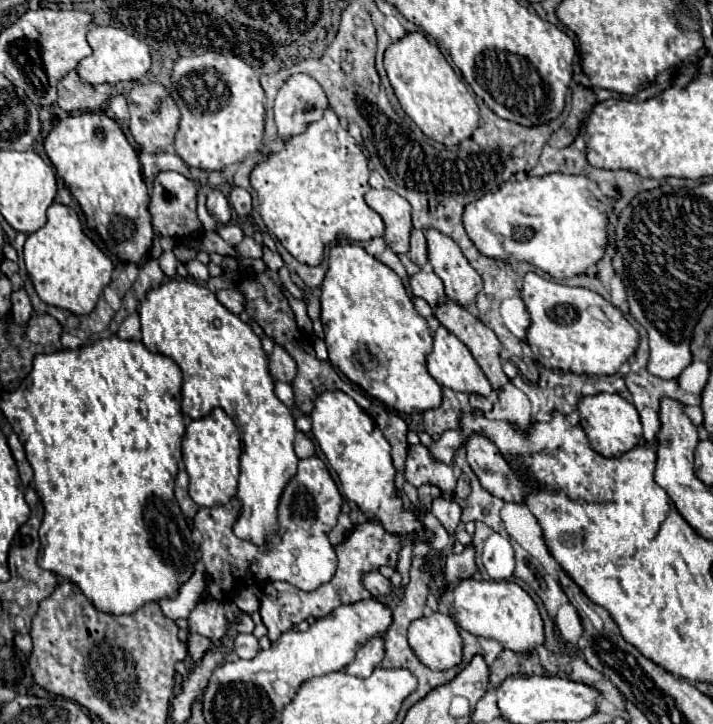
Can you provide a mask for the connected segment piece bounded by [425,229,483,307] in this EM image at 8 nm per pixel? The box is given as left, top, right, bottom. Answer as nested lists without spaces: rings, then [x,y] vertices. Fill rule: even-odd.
[[[427,229],[425,237],[429,245],[429,263],[443,281],[445,295],[461,307],[475,305],[475,299],[483,289],[483,279],[467,263],[459,245],[435,229]]]

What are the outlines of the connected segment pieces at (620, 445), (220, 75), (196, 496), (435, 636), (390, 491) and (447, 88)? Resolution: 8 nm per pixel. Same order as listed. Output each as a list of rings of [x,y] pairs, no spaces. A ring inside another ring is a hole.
[[[595,393],[595,395],[585,395],[581,397],[579,405],[579,415],[581,415],[581,427],[589,437],[591,447],[603,455],[603,457],[619,457],[633,449],[635,445],[641,443],[643,431],[641,431],[641,421],[639,413],[633,403],[623,399],[619,393]]]
[[[207,51],[203,55],[179,57],[171,73],[169,93],[179,107],[181,121],[175,133],[175,153],[189,165],[203,171],[219,171],[227,165],[241,163],[245,157],[261,149],[265,127],[265,91],[255,77],[255,71],[233,53]]]
[[[215,407],[207,417],[189,423],[187,435],[183,439],[183,461],[189,475],[189,495],[199,507],[225,505],[231,497],[235,497],[239,477],[239,455],[239,429],[221,407]]]
[[[431,613],[409,625],[409,645],[431,671],[445,671],[461,663],[463,639],[451,615]]]
[[[325,391],[315,399],[315,407],[311,411],[313,435],[335,469],[343,493],[347,499],[355,501],[361,511],[373,513],[375,519],[387,527],[387,531],[397,535],[411,537],[419,531],[417,539],[425,541],[427,533],[423,531],[423,523],[409,511],[405,511],[401,495],[395,495],[395,469],[391,463],[391,445],[385,439],[383,431],[373,423],[373,419],[343,391]]]
[[[421,31],[407,33],[403,39],[387,47],[385,69],[403,111],[427,137],[443,143],[445,147],[451,147],[473,135],[475,127],[479,125],[479,107],[475,95],[455,73],[439,47],[431,43]]]

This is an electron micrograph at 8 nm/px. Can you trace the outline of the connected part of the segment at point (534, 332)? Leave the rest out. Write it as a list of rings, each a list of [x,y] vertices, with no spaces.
[[[527,273],[523,277],[521,297],[531,317],[525,339],[533,359],[545,369],[599,377],[615,375],[639,345],[639,333],[635,327],[617,307],[591,289],[567,287],[537,273]]]

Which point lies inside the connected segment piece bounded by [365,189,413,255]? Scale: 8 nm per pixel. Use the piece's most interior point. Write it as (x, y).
(396, 212)

